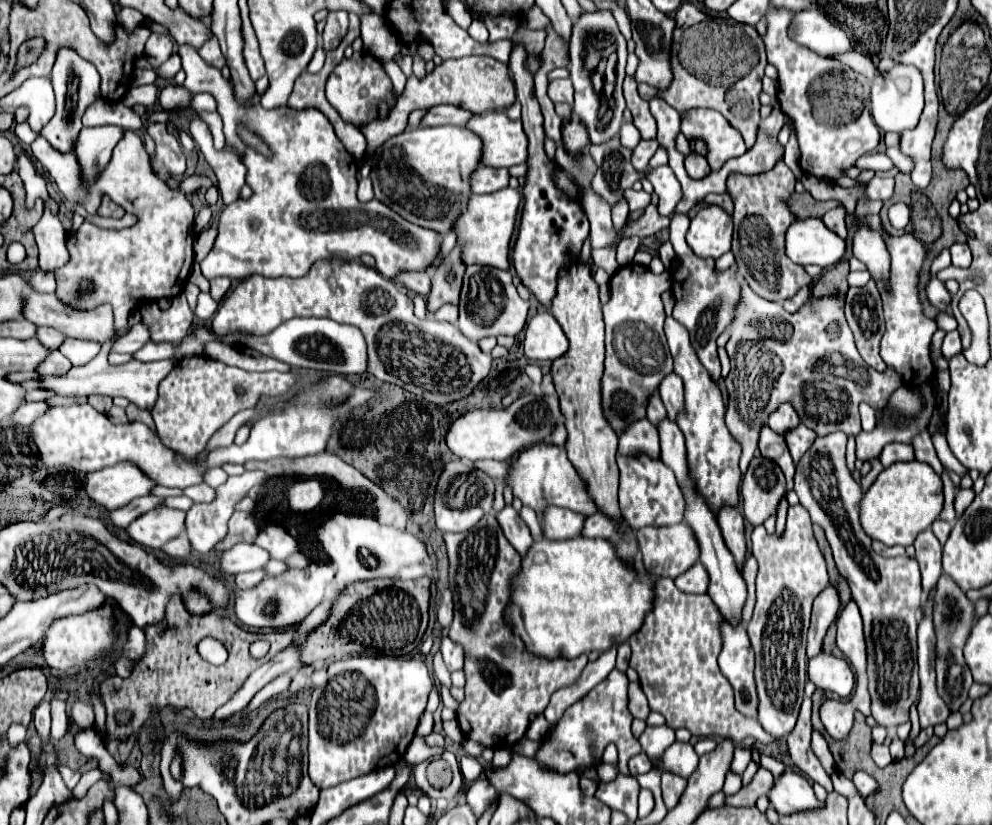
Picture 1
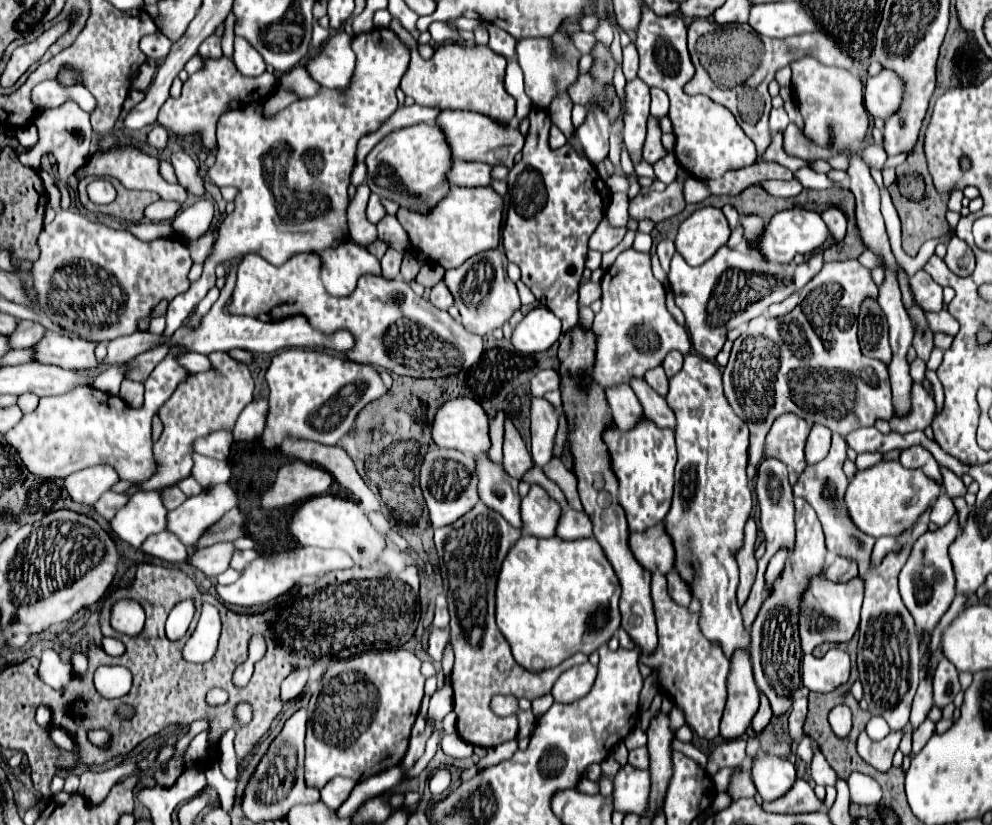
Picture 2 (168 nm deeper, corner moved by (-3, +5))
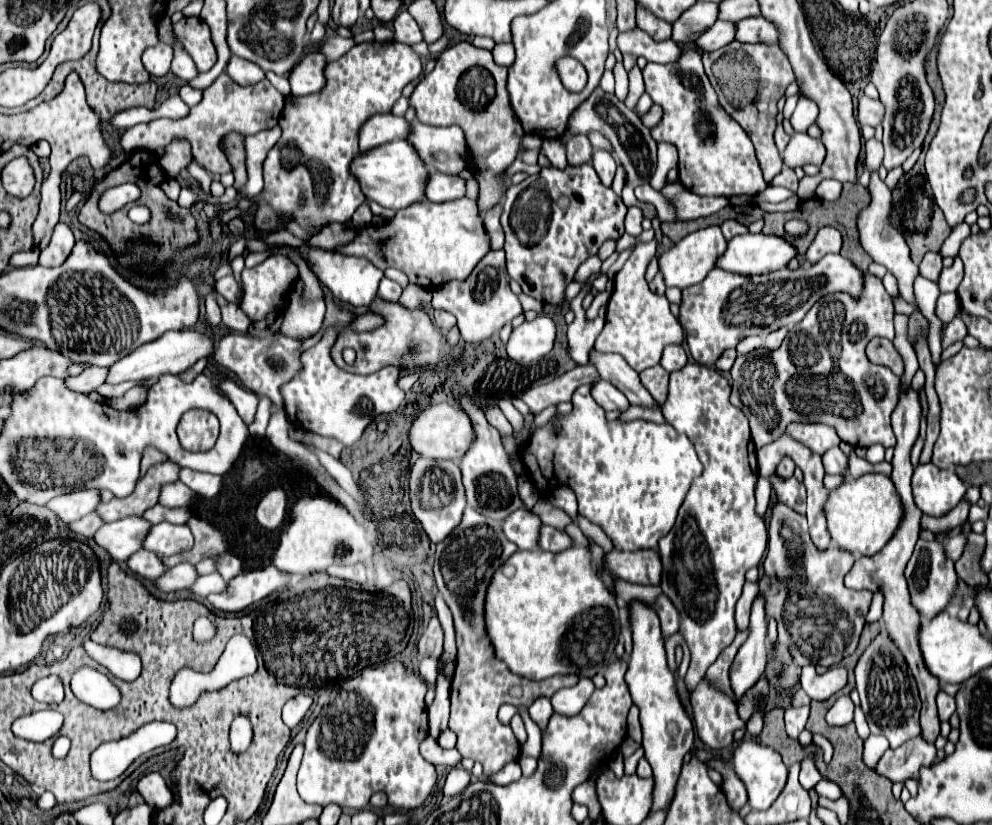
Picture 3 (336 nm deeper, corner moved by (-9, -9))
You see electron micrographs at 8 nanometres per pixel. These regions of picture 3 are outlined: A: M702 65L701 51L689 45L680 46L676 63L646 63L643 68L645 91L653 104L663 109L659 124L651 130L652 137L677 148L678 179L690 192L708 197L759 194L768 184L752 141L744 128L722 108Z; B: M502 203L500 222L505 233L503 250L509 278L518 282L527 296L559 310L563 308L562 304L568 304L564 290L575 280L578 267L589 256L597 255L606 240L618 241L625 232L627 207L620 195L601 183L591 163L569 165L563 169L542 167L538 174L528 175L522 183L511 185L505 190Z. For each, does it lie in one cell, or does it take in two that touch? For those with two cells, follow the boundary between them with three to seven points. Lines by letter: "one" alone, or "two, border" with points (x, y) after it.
A: one
B: one

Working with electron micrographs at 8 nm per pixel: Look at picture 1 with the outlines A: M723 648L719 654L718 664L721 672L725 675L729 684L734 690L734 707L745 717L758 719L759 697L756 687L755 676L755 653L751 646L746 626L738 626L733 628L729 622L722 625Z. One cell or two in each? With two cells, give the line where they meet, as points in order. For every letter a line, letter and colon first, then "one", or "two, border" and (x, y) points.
A: one

